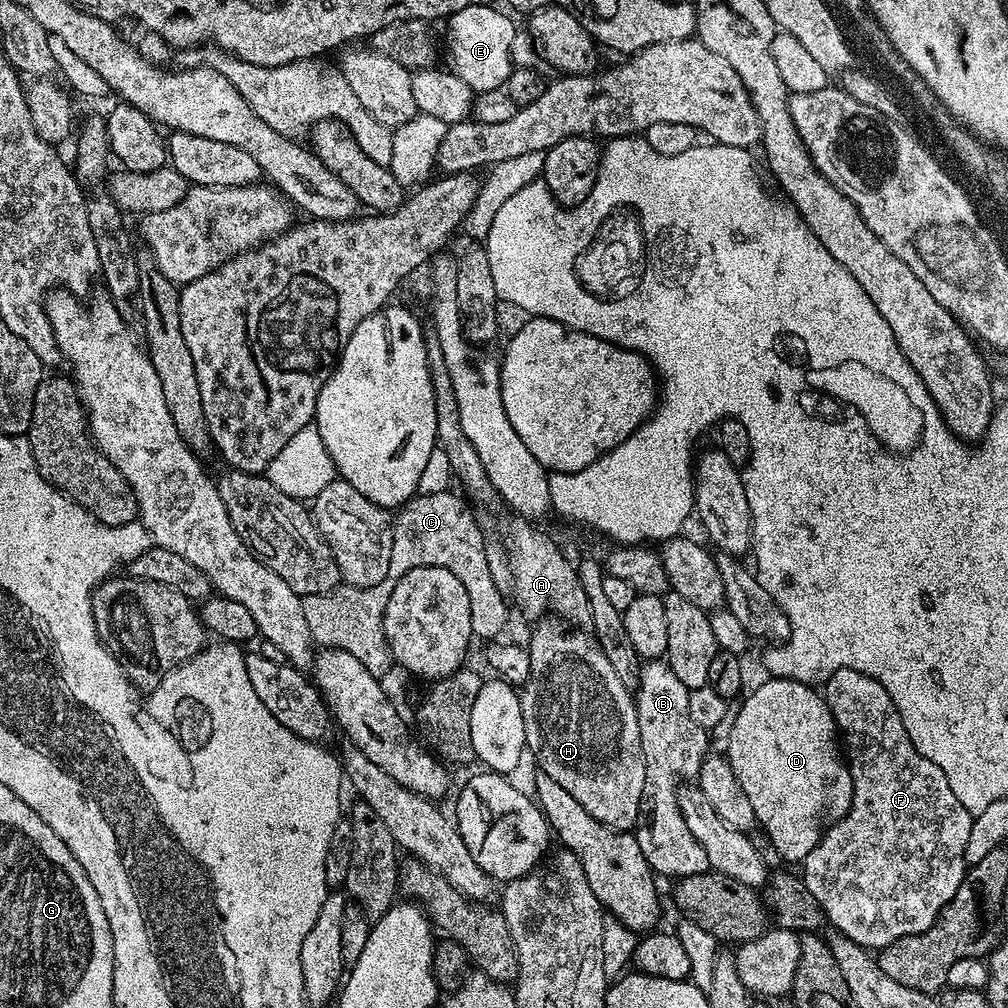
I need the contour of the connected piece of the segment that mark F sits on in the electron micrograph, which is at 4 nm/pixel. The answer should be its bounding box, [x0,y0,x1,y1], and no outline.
[802,668,974,950]

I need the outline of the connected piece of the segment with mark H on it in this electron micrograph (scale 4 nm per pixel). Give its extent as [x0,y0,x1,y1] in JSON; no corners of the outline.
[519,618,646,832]

